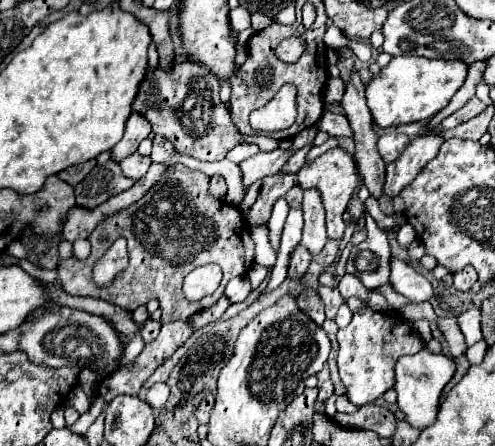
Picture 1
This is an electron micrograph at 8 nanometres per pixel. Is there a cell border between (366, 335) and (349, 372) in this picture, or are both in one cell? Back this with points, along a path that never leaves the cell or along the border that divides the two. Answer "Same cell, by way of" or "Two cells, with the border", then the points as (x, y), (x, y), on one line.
Same cell, by way of (352, 368)

